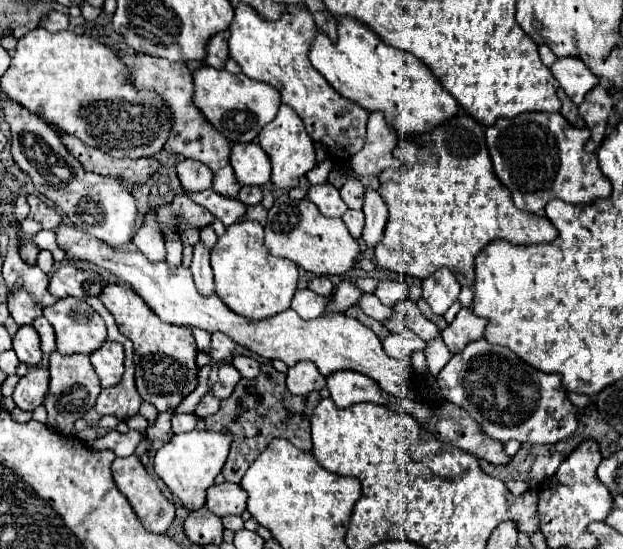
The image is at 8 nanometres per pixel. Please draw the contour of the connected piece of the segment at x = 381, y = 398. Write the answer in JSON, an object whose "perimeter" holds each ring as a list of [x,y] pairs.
{"perimeter":[[[355,370],[333,372],[331,376],[327,376],[327,388],[337,408],[347,408],[359,402],[373,402],[373,404],[383,404],[399,412],[407,412],[419,422],[425,422],[435,414],[435,410],[429,404],[391,396],[383,392],[379,384],[375,384],[375,380],[367,376],[359,376],[359,372]]]}

